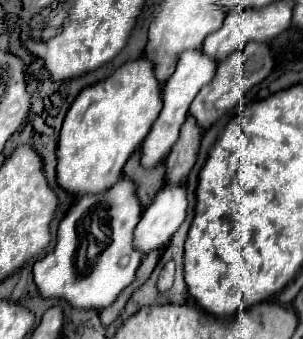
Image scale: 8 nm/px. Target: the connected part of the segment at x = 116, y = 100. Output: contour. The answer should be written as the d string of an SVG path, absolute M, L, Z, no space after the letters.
M147 58L125 62L107 80L83 88L63 120L57 144L57 184L75 196L109 190L123 176L125 162L149 134L161 106L161 84Z

